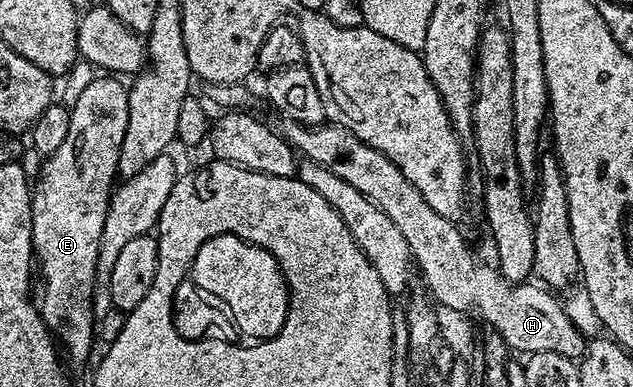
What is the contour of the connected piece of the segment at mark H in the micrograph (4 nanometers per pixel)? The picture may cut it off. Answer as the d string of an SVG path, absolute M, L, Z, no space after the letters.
M288 120L282 124L281 135L293 149L306 160L325 167L325 171L333 171L333 175L345 179L345 183L357 187L369 203L381 207L381 211L393 219L401 235L405 235L405 243L409 243L411 260L418 276L420 273L427 284L426 292L438 304L466 315L473 314L476 309L491 324L490 328L501 335L507 348L516 354L556 353L572 359L582 358L585 338L570 321L570 312L563 310L562 303L555 298L558 296L542 284L513 284L503 278L497 268L475 265L474 255L459 234L460 226L448 217L437 215L437 211L425 203L421 191L401 175L385 154L361 143L357 135L339 125L324 123L308 127L299 121Z

